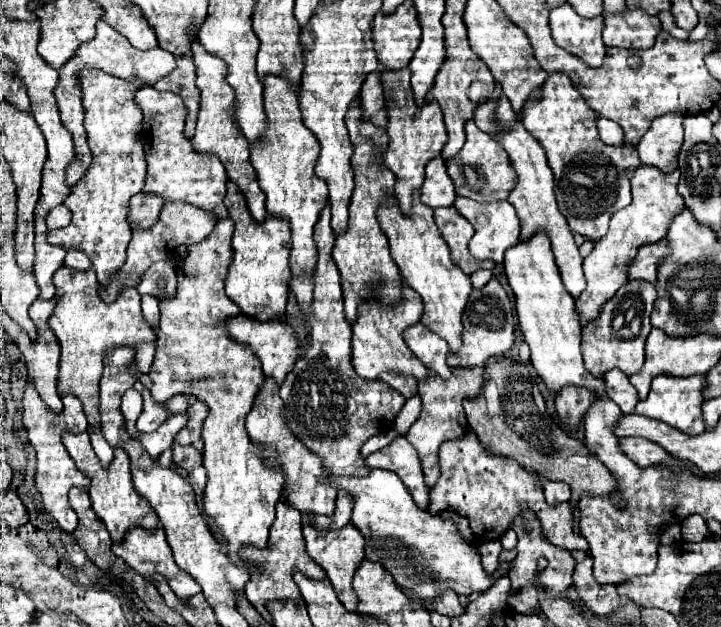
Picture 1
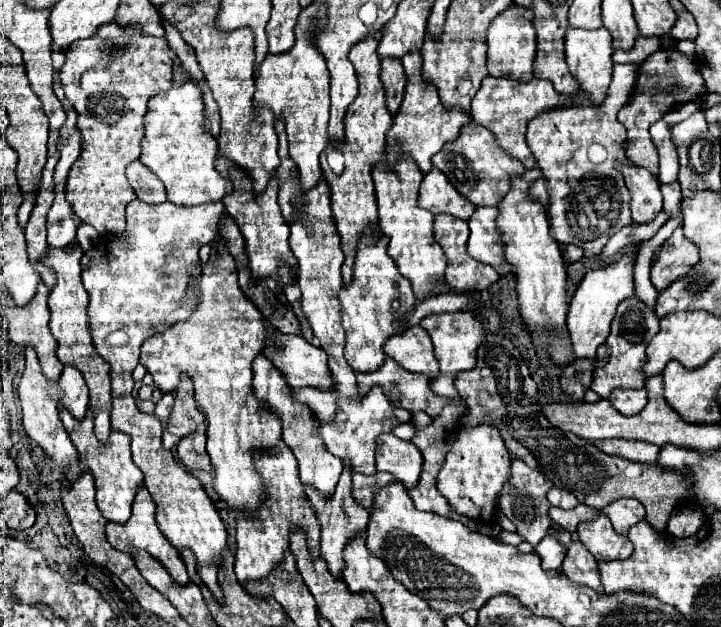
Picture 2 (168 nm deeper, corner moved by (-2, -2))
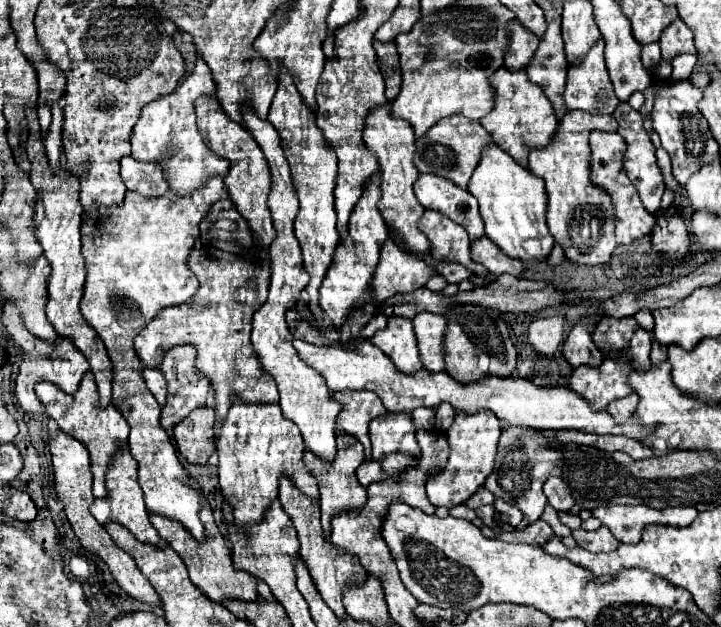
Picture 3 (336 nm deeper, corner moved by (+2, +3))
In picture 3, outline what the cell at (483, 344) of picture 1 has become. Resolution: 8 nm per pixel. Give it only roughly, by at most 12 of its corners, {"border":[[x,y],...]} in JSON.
{"border":[[433,312],[413,318],[421,362],[445,370],[445,318]]}

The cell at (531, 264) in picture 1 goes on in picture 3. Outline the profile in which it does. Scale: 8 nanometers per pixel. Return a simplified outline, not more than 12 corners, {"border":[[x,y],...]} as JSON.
{"border":[[491,144],[467,188],[507,256],[543,262],[541,178]]}

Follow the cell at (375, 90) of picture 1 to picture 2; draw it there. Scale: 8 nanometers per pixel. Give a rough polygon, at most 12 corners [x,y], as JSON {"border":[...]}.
{"border":[[381,59],[387,109],[399,111],[405,73],[399,59]]}

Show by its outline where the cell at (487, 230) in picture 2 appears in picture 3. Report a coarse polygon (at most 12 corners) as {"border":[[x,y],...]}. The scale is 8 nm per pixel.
{"border":[[489,238],[471,244],[471,258],[495,276],[521,278],[523,262],[505,256]]}

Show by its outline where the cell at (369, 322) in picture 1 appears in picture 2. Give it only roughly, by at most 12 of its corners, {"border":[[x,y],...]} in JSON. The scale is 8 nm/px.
{"border":[[363,235],[341,289],[347,363],[379,369],[417,305],[387,239]]}

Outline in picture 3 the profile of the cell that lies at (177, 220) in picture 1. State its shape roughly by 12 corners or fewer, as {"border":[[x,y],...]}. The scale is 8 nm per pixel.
{"border":[[195,194],[85,210],[81,314],[113,362],[147,510],[197,540],[203,494],[133,340],[199,282],[185,260],[229,198]]}

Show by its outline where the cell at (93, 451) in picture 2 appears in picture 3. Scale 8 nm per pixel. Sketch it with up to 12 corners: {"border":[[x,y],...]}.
{"border":[[91,370],[77,394],[37,382],[59,428],[91,456],[93,496],[105,498],[109,458],[127,444],[119,410],[99,406]]}

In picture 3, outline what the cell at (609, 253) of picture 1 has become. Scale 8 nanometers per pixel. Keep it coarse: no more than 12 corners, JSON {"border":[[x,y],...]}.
{"border":[[599,316],[577,324],[563,344],[563,358],[571,368],[603,362],[589,326]]}

